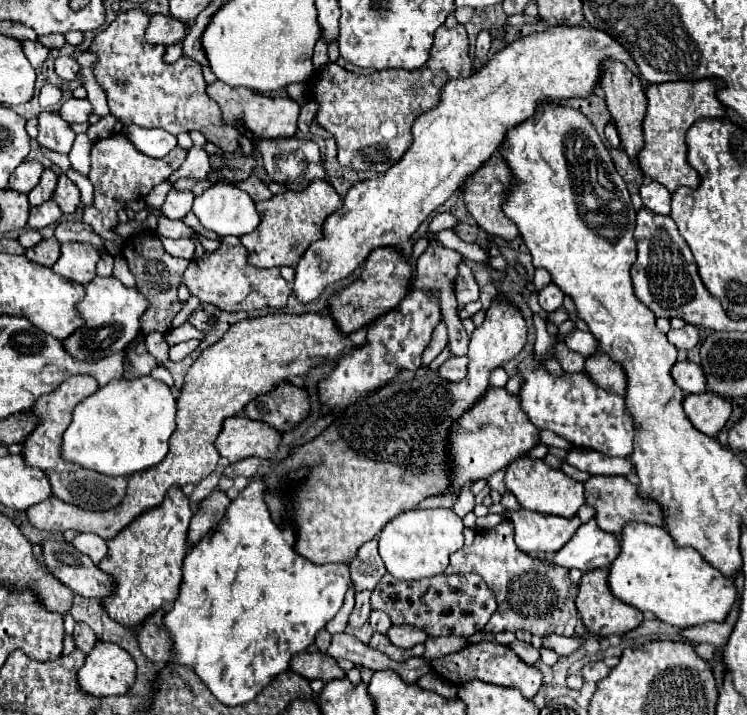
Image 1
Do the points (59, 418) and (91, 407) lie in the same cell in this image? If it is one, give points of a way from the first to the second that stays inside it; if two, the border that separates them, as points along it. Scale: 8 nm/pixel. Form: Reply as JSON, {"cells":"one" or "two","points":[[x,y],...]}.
{"cells":"two","points":[[99,387],[94,394],[90,394],[88,398],[76,404],[72,421],[61,439],[60,454],[63,458]]}

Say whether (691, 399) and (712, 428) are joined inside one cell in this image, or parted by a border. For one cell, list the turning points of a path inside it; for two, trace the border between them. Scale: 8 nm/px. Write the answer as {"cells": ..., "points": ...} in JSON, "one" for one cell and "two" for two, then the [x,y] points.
{"cells":"one","points":[[713,422]]}

